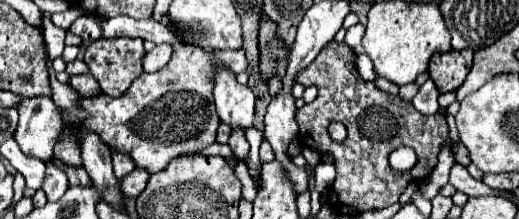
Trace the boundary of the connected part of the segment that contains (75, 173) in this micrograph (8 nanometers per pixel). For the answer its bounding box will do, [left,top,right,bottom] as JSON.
[48,157,92,185]

